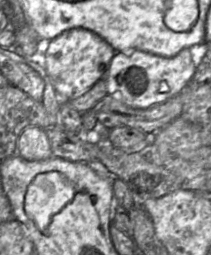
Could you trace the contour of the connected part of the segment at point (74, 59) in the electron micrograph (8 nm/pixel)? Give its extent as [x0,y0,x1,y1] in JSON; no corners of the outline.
[45,28,116,104]

